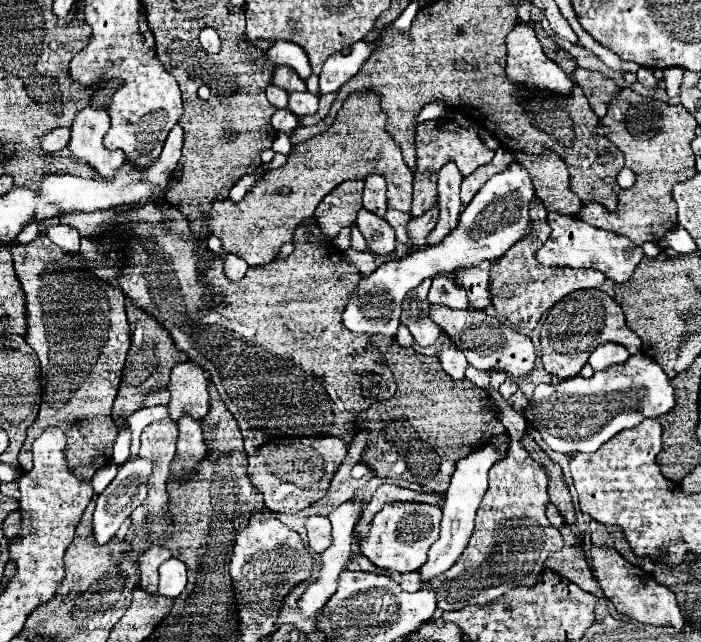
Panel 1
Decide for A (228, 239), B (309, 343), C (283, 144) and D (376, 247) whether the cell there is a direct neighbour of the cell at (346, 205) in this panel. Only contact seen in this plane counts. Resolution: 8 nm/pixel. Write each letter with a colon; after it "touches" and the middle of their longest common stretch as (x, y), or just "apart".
A: touches (332, 189)
B: touches (316, 223)
C: apart
D: touches (356, 216)

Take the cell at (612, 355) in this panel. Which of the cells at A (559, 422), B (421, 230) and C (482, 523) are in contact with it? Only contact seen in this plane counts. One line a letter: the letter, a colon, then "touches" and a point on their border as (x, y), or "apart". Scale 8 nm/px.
A: touches (612, 365)
B: apart
C: apart

